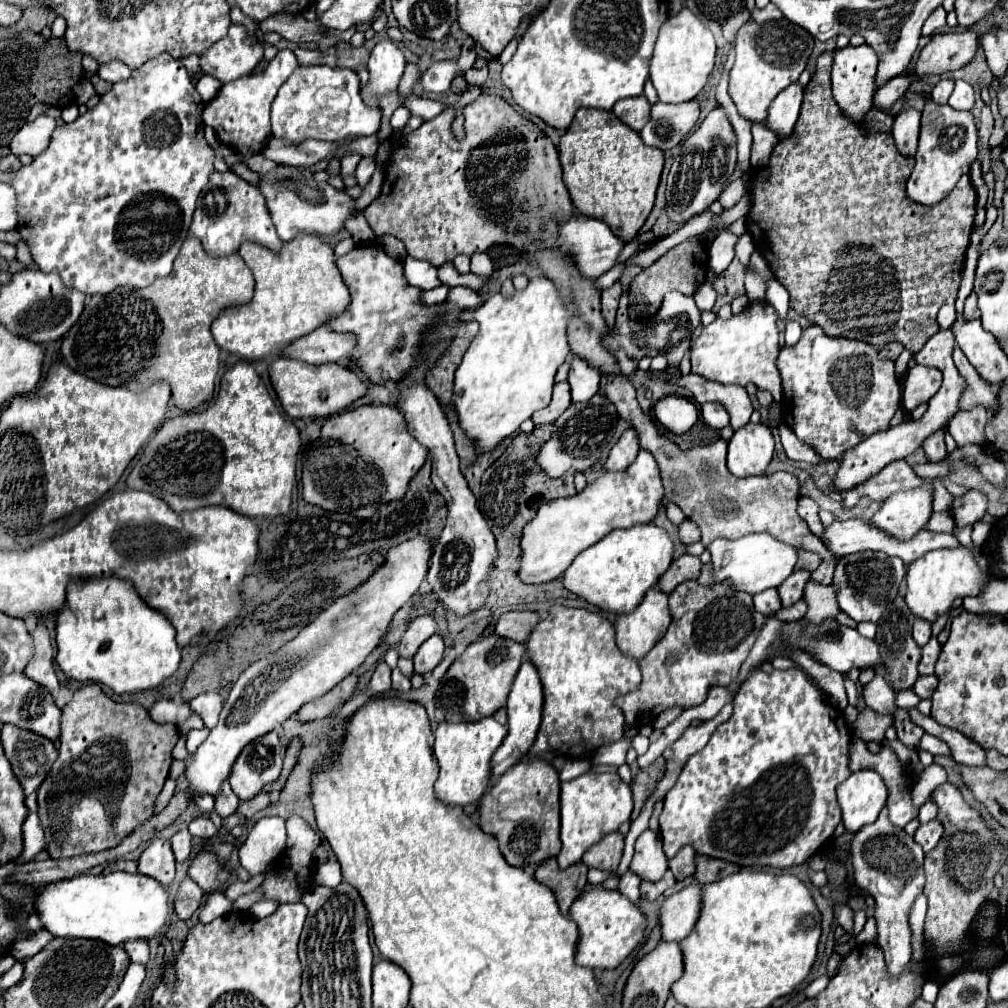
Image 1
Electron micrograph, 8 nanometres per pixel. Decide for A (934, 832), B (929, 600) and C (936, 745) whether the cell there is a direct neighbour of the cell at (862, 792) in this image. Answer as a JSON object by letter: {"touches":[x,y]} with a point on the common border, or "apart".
{"A":"apart","B":"apart","C":"apart"}

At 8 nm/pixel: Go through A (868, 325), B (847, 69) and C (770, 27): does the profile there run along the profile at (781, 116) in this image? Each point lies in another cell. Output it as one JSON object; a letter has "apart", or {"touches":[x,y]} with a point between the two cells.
{"A":{"touches":[798,116]},"B":"apart","C":{"touches":[775,98]}}

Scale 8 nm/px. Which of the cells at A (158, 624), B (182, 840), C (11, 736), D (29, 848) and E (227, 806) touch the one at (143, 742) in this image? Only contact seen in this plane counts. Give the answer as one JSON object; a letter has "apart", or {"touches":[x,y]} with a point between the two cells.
{"A":{"touches":[92,682]},"B":"apart","C":{"touches":[49,771]},"D":{"touches":[42,830]},"E":"apart"}

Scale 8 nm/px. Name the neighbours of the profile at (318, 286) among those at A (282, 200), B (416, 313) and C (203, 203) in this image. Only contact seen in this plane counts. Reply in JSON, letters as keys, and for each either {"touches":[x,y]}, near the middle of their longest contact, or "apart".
{"A":{"touches":[307,232]},"B":{"touches":[347,290]},"C":{"touches":[260,244]}}

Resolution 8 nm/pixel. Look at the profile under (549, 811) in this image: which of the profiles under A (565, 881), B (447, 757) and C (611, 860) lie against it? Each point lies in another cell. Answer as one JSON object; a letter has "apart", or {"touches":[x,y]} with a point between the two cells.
{"A":{"touches":[545,859]},"B":{"touches":[482,794]},"C":"apart"}

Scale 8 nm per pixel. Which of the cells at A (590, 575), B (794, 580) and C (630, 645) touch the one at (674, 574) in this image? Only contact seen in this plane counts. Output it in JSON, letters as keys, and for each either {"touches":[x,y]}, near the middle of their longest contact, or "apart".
{"A":{"touches":[664,572]},"B":"apart","C":{"touches":[661,590]}}

